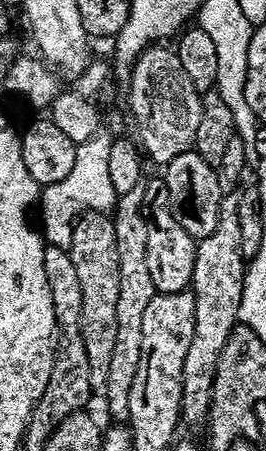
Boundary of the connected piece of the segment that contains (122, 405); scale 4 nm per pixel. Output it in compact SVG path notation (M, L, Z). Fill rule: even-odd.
M139 186L120 196L111 215L115 225L115 245L119 245L119 306L116 311L119 333L107 373L107 393L103 403L113 418L112 422L117 425L129 422L131 385L135 382L135 373L139 373L139 352L143 349L143 313L151 297L158 295L155 281L151 281L151 272L147 270L147 221L141 212L144 192L144 186Z

